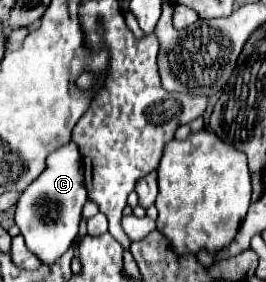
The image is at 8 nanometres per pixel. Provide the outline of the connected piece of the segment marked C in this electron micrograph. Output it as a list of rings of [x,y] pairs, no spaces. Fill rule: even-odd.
[[[68,143],[54,151],[46,159],[46,171],[22,191],[22,197],[16,205],[16,225],[26,241],[26,247],[40,259],[42,265],[56,263],[72,245],[78,235],[78,225],[82,217],[82,207],[86,203],[86,187],[84,187],[84,171],[82,159],[76,143]],[[52,205],[52,211],[50,211]],[[52,217],[52,221],[48,219]]]

